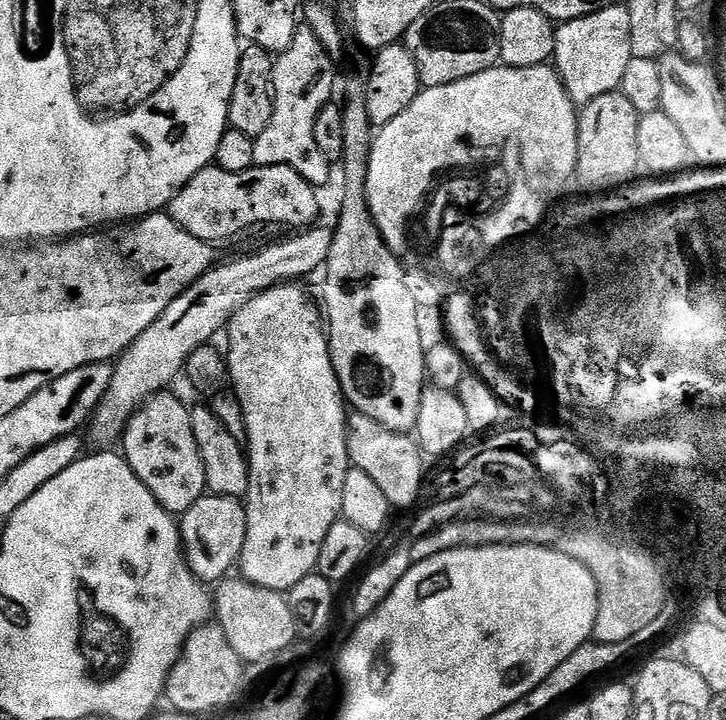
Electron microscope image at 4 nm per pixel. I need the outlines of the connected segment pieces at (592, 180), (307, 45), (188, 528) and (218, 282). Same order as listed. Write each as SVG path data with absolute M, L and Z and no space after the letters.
M620 90L607 92L578 112L578 166L574 177L575 187L585 188L588 194L599 194L605 190L627 184L641 171L638 150L638 126L641 114L629 98Z
M307 26L297 27L290 46L275 57L272 66L272 117L266 130L254 139L254 165L261 168L275 164L290 166L290 170L302 174L302 178L314 186L321 186L331 178L333 165L314 142L314 122L322 106L333 99L335 69L314 31Z
M206 494L179 517L178 527L183 560L201 584L215 585L231 573L231 568L233 571L246 542L246 514L240 500Z
M313 226L310 228L306 228L300 231L297 231L295 234L288 234L285 240L280 240L277 244L268 244L265 248L260 248L257 252L248 252L245 256L236 256L233 260L228 260L223 264L223 262L217 262L212 265L211 268L208 269L206 274L202 274L202 278L198 278L194 281L191 286L184 291L178 298L174 298L174 302L170 302L170 306L166 306L166 310L162 310L162 314L158 314L158 318L154 318L154 322L150 322L150 326L146 326L146 330L142 330L142 334L137 338L134 343L132 343L129 348L124 349L123 352L120 353L118 359L115 361L114 367L112 369L112 381L110 382L110 386L106 390L104 397L102 398L99 406L97 406L96 411L92 413L90 417L90 427L87 429L88 436L87 439L94 443L100 444L96 446L112 446L112 443L119 441L121 437L124 435L124 428L128 424L128 420L130 417L135 414L139 408L141 408L152 396L156 395L157 392L167 389L169 387L168 384L172 379L175 378L176 375L181 375L184 372L184 363L188 358L188 355L198 348L203 348L205 345L209 343L208 340L212 335L215 334L216 331L223 329L225 325L227 325L228 319L232 317L233 312L236 311L240 305L246 303L248 299L258 292L265 292L266 290L274 287L276 284L281 284L283 282L292 282L299 278L304 278L300 276L308 276L311 272L316 272L325 267L328 263L328 251L330 250L330 246L332 245L332 232L329 229L320 228L321 226Z

